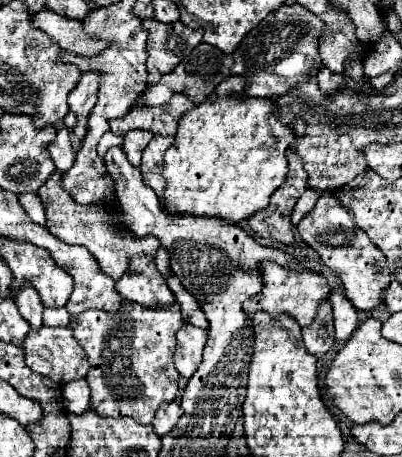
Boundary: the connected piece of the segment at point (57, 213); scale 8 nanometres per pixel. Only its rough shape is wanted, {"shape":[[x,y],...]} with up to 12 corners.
{"shape":[[61,172],[41,186],[47,228],[85,246],[119,280],[133,256],[155,258],[159,240],[137,238],[103,206],[77,204]]}

